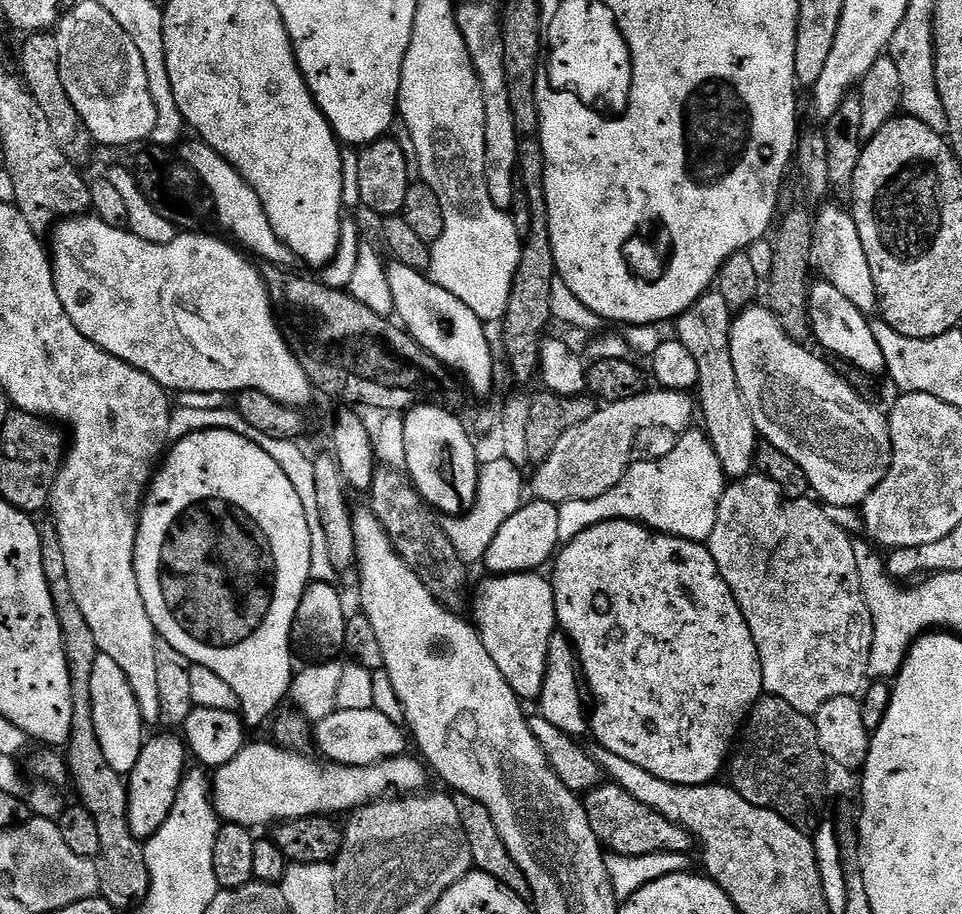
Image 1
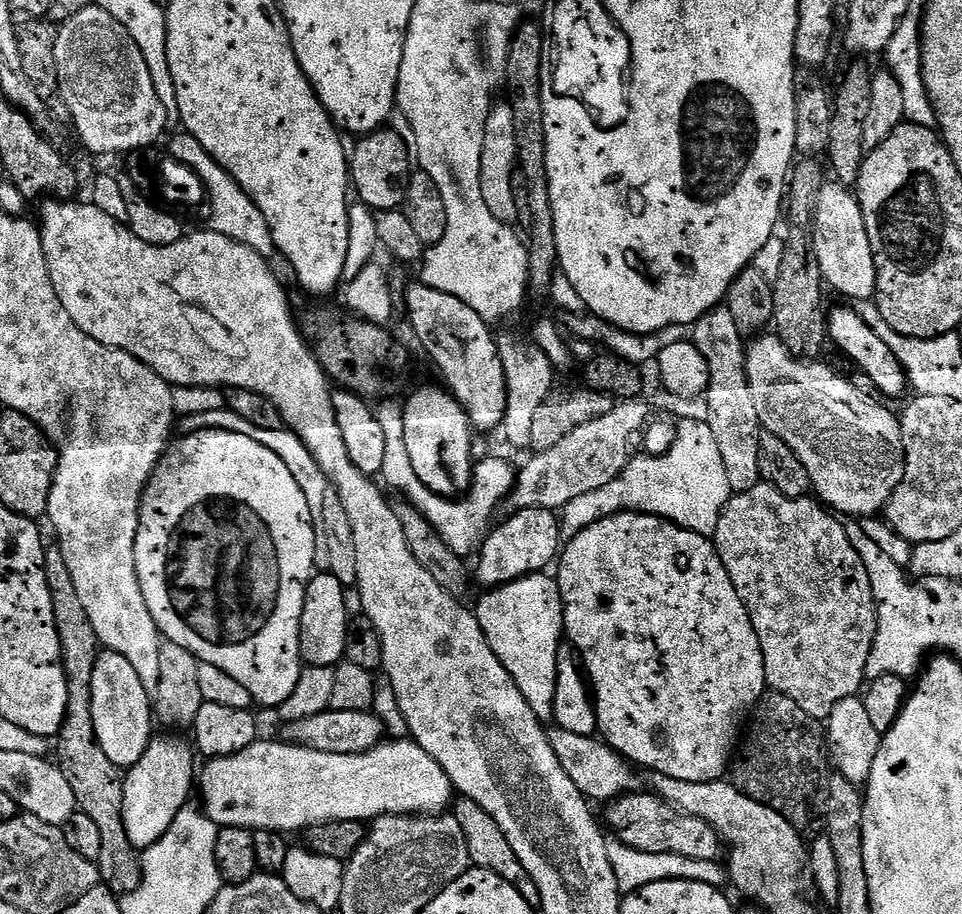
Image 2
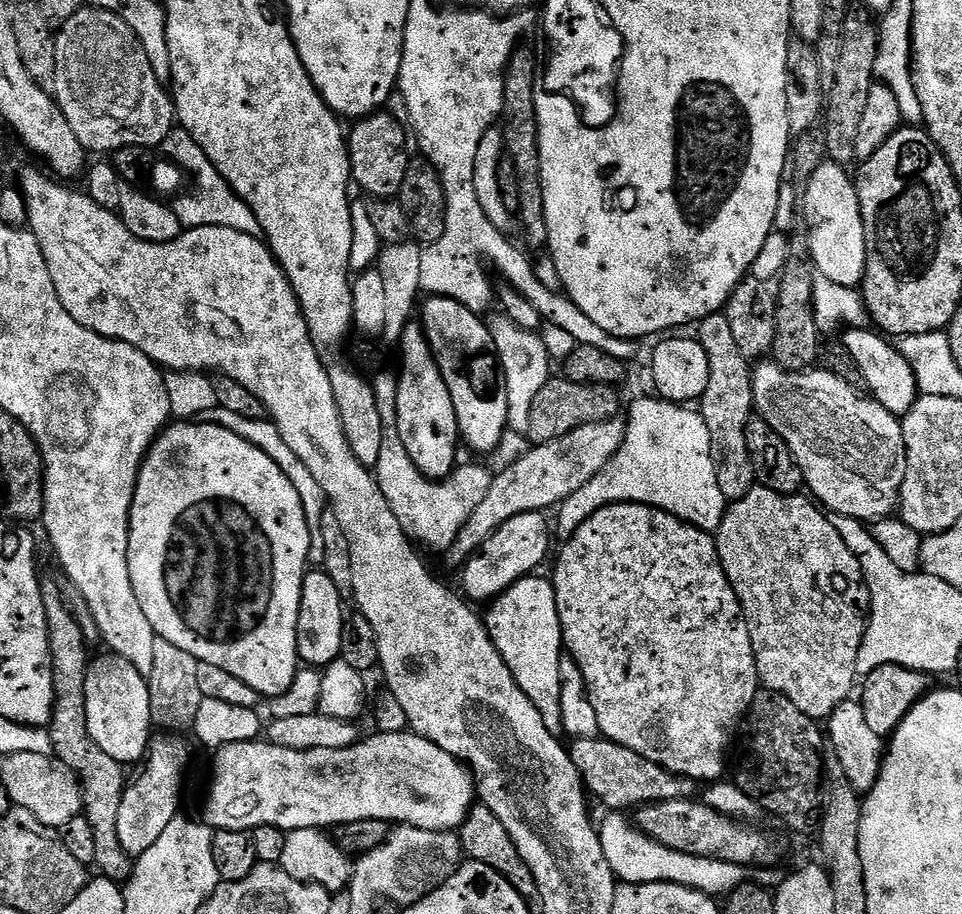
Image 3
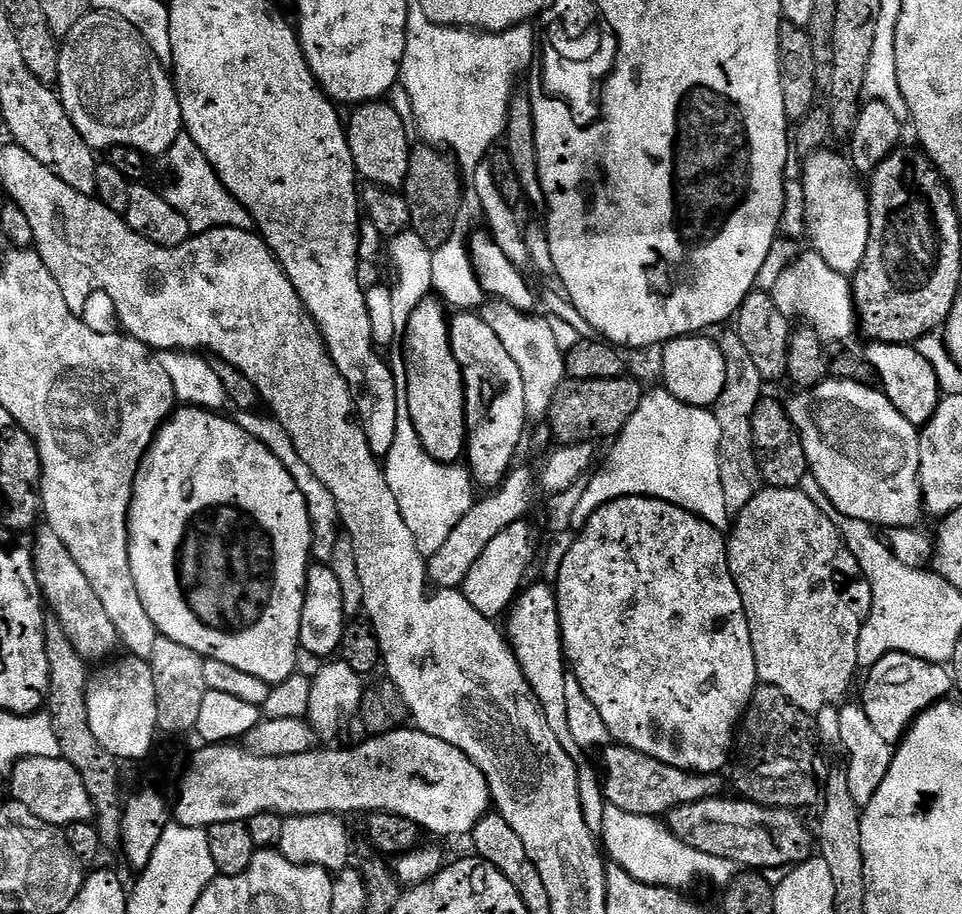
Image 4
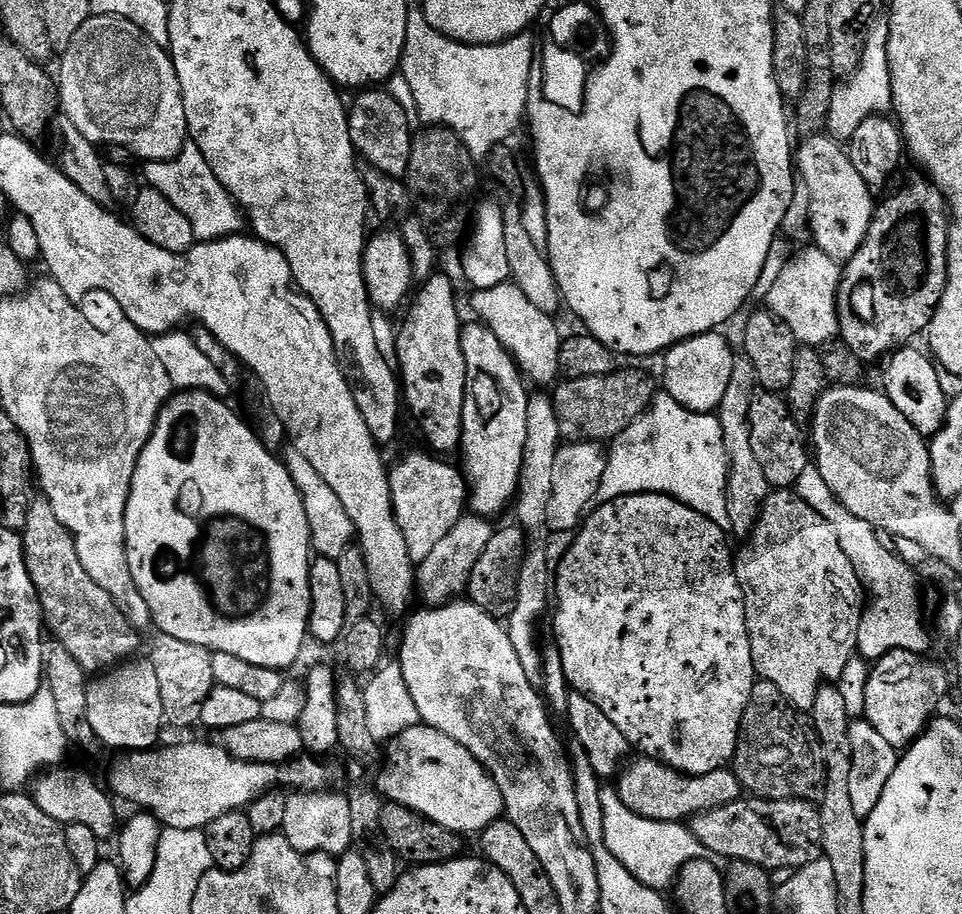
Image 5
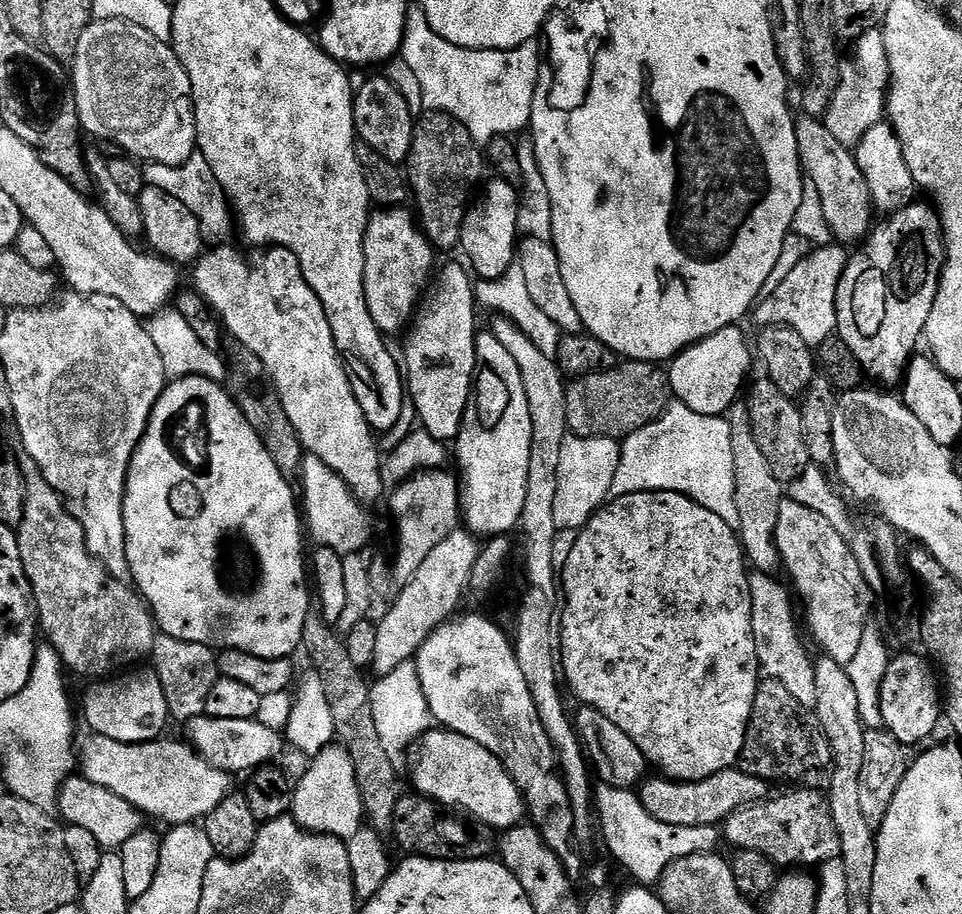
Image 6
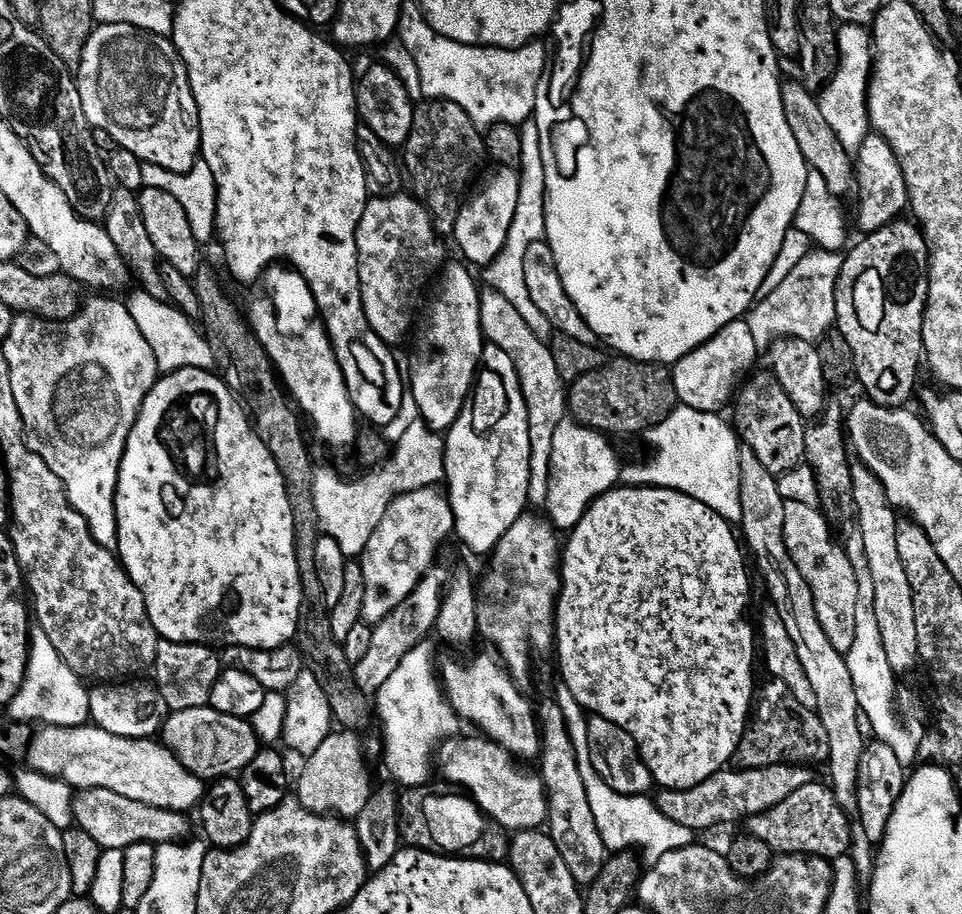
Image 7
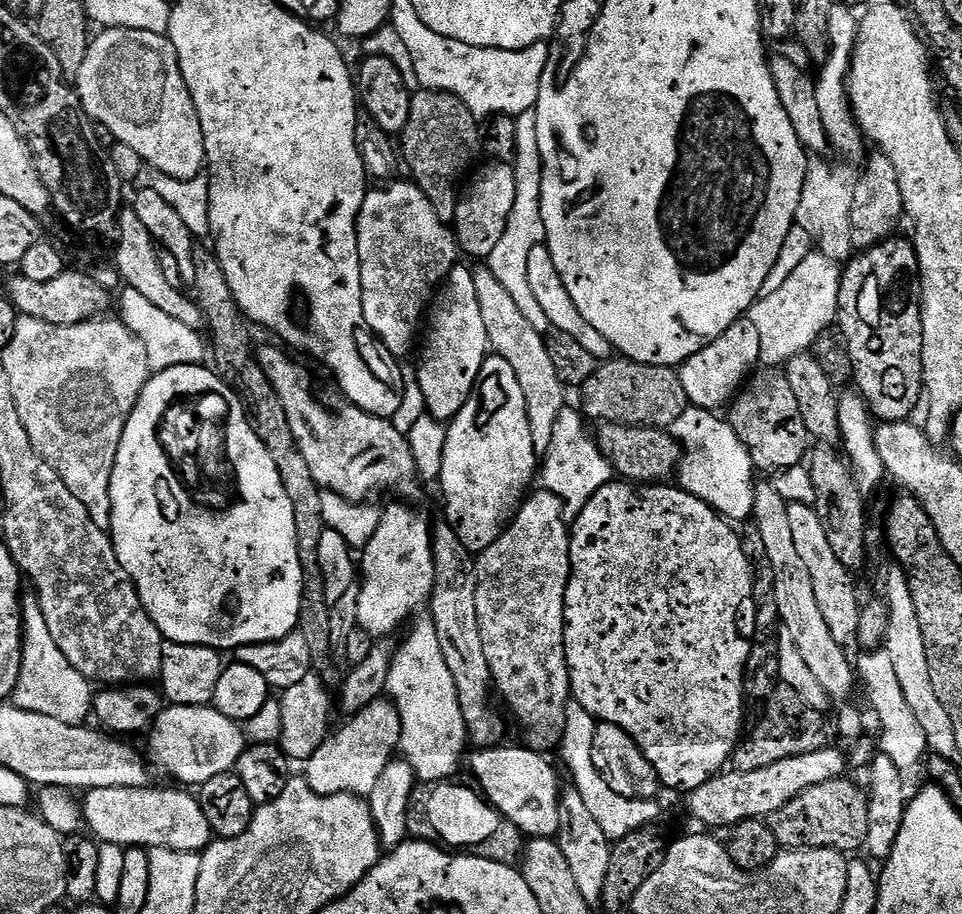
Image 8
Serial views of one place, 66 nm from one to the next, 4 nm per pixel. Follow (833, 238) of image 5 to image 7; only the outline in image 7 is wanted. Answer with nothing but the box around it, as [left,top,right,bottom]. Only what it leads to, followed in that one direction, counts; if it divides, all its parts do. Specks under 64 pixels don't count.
[782,82,854,198]

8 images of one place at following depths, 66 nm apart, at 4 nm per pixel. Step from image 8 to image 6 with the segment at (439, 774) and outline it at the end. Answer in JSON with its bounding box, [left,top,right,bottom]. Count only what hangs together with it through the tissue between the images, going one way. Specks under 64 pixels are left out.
[370,662,435,760]

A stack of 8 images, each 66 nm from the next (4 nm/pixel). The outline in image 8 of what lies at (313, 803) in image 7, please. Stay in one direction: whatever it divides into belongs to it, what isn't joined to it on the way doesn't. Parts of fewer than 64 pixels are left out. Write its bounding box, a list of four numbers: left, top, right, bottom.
[306,698,402,796]

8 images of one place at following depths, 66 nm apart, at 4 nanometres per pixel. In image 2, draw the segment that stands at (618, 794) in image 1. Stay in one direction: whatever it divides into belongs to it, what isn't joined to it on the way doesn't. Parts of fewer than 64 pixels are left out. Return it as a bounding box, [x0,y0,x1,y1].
[607,790,722,861]

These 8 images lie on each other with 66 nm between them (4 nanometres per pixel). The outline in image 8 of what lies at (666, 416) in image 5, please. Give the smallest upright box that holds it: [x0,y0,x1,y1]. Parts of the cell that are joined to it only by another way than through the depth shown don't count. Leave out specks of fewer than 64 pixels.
[671,406,757,520]

